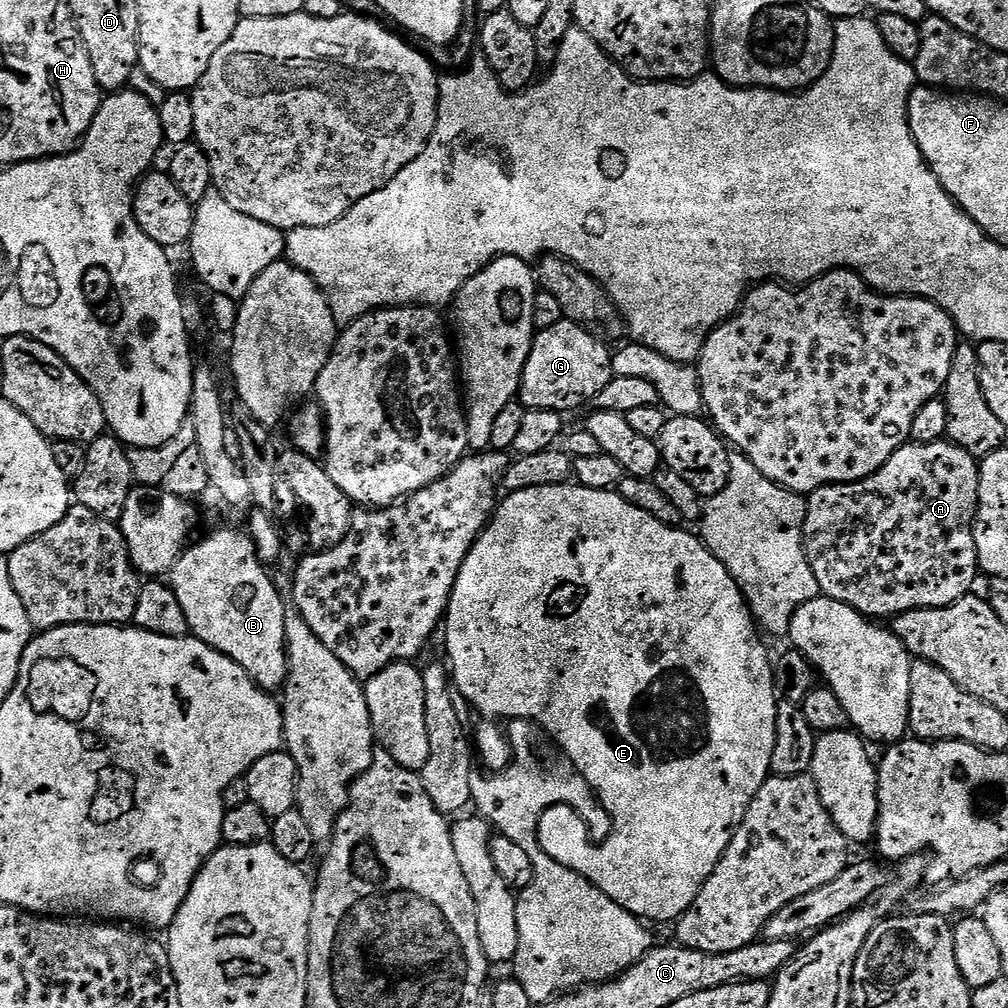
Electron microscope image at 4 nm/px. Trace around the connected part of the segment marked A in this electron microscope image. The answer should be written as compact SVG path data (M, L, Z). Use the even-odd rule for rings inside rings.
M942 439L933 444L909 442L865 480L856 480L852 484L828 484L825 488L811 493L806 500L808 509L804 519L804 556L810 562L810 570L814 570L814 578L818 578L820 595L842 602L869 618L880 618L876 616L895 618L901 616L903 612L919 608L945 608L969 595L973 591L972 583L975 582L976 576L978 577L976 543L972 526L976 522L976 511L980 505L979 489L980 465L977 457L966 454L966 450L962 450L957 444Z

